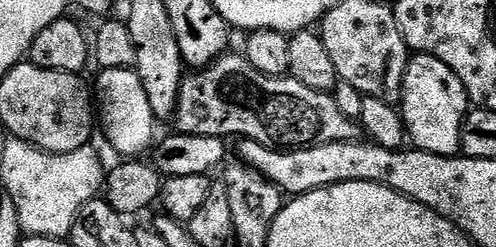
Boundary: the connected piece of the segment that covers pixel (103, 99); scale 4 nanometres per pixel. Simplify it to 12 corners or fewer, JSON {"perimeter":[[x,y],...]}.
{"perimeter":[[134,69],[94,82],[100,125],[125,158],[153,146],[156,118]]}

